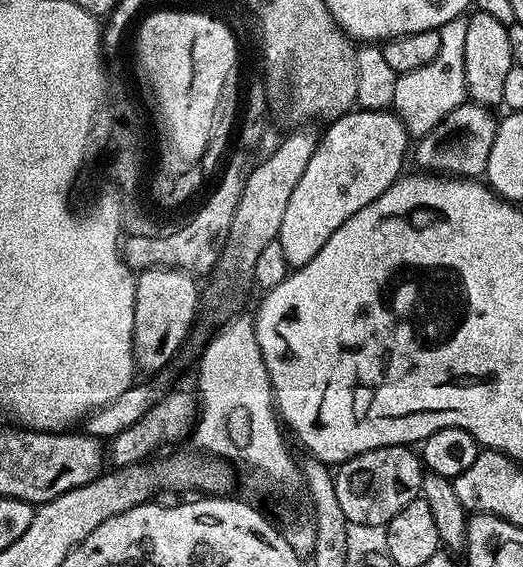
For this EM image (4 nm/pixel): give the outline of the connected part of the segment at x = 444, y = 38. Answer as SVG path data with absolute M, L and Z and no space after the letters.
M464 16L443 23L437 30L439 51L427 67L418 67L416 71L400 74L395 83L395 95L392 108L405 123L409 136L413 139L426 137L431 130L439 127L455 107L467 99L466 40L467 20Z

